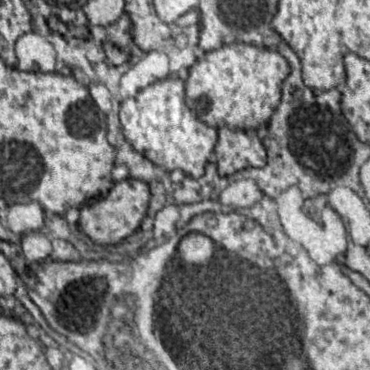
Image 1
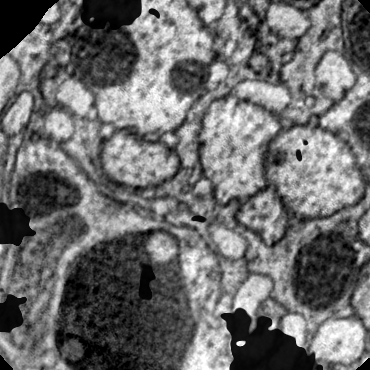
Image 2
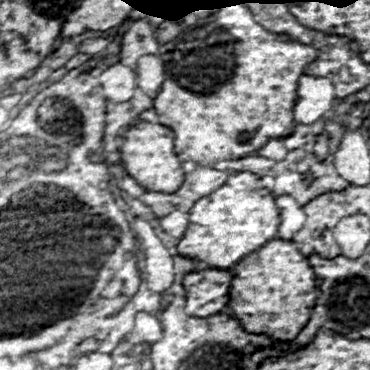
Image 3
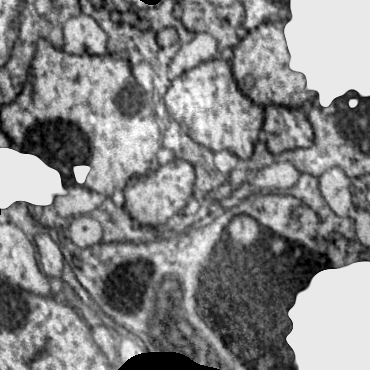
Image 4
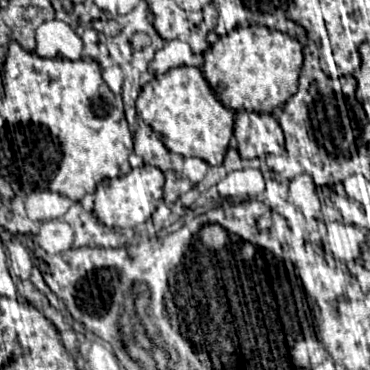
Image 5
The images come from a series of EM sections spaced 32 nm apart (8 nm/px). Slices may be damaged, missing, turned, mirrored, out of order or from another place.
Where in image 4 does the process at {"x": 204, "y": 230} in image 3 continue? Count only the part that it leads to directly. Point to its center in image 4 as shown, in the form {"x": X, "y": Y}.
{"x": 206, "y": 103}

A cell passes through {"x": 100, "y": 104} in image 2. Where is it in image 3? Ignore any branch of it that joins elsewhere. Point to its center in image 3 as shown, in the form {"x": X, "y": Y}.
{"x": 228, "y": 87}

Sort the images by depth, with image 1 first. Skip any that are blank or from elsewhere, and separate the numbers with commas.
1, 2, 4, 5, 3

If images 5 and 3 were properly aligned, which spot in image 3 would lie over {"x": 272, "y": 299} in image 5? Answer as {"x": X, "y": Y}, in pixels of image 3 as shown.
{"x": 41, "y": 293}

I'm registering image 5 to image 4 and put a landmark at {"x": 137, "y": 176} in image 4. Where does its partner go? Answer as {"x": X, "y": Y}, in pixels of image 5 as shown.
{"x": 107, "y": 180}

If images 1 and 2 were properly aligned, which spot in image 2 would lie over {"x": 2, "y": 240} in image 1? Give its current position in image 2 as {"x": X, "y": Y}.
{"x": 43, "y": 92}

